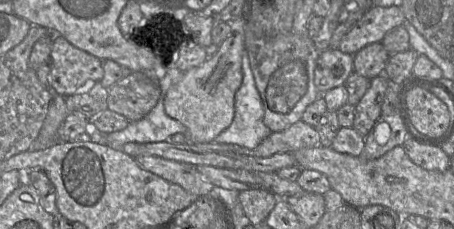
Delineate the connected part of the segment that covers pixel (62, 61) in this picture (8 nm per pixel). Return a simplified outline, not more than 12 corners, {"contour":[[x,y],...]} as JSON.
{"contour":[[53,40],[50,86],[63,97],[103,78],[102,60]]}

